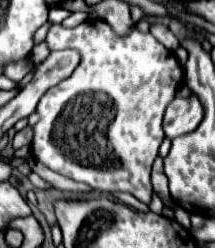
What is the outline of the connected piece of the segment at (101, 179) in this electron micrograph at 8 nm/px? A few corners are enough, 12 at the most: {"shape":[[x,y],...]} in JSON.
{"shape":[[52,24],[82,60],[38,102],[34,158],[150,204],[184,82],[150,32]]}

